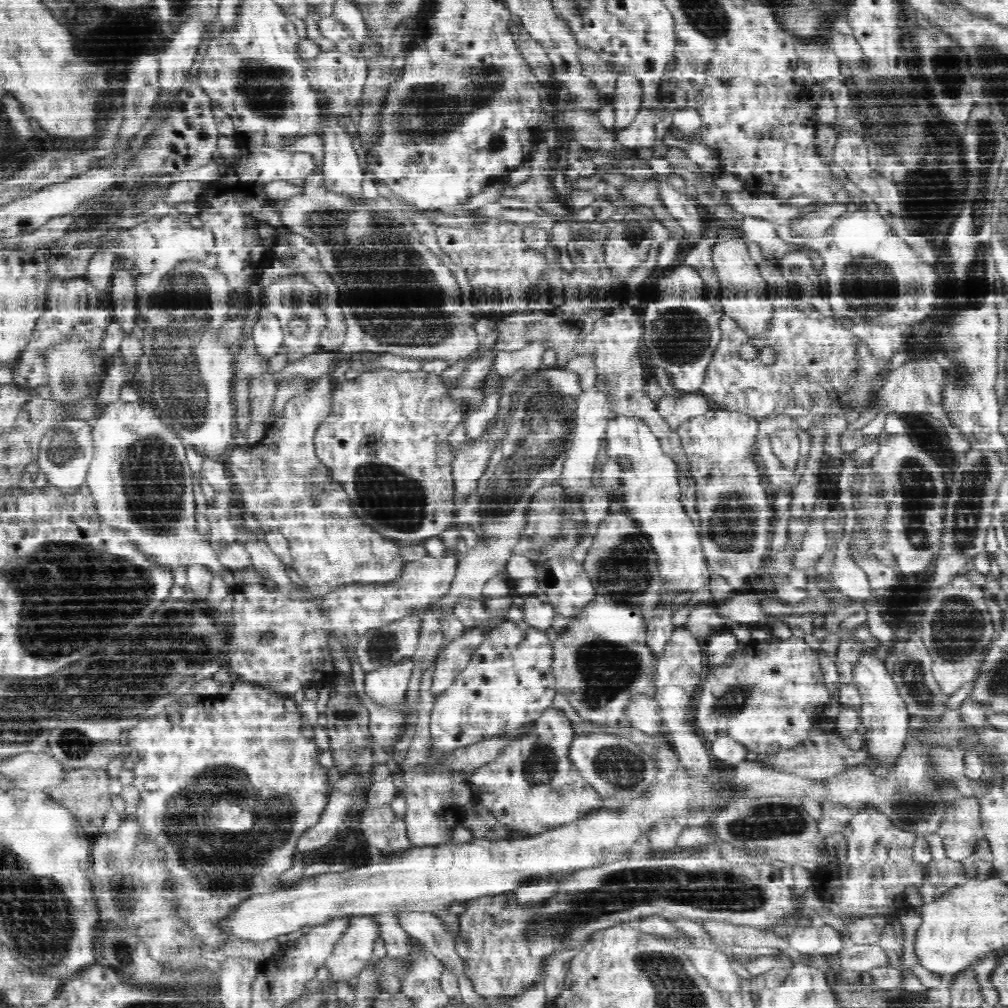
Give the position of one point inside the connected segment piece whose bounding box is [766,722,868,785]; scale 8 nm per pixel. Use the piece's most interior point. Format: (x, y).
(826, 755)

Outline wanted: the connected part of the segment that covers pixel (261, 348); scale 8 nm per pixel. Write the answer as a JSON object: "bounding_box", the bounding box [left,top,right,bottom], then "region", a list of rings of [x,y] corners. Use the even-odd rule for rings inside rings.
{"bounding_box":[251,314,283,360],"region":[[[260,314],[260,320],[254,325],[251,339],[258,356],[266,360],[276,356],[283,347],[283,332],[276,316]]]}

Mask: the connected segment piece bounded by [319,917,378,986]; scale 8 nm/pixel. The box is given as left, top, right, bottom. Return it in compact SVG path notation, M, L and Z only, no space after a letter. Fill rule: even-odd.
M370 917L354 918L322 965L319 974L322 984L330 986L356 977L371 962L377 937L377 927Z

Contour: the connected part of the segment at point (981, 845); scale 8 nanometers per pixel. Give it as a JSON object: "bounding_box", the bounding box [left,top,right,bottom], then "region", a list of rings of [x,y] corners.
{"bounding_box":[958,836,994,880],"region":[[[984,836],[976,840],[972,852],[958,860],[964,866],[965,880],[986,880],[994,877],[993,854],[990,841]]]}

